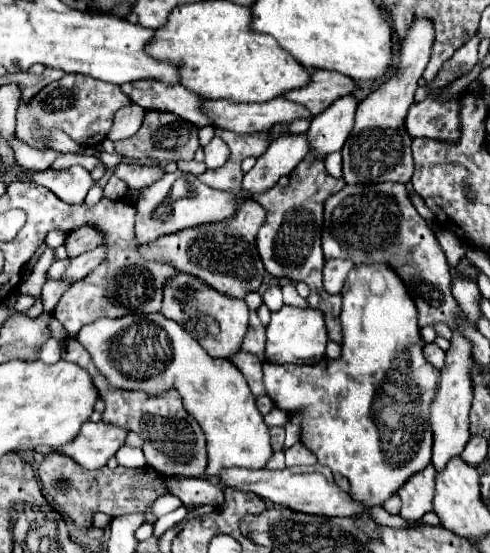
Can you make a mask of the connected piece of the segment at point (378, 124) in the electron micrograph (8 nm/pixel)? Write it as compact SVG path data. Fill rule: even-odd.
M416 17L406 37L402 39L402 55L400 55L400 69L392 75L380 89L370 93L356 111L354 129L348 135L348 141L342 147L342 179L348 185L372 185L382 181L394 183L408 183L414 171L410 143L412 137L406 133L404 119L408 107L414 103L414 91L418 87L418 79L422 77L428 61L430 51L434 45L434 25L426 17Z

